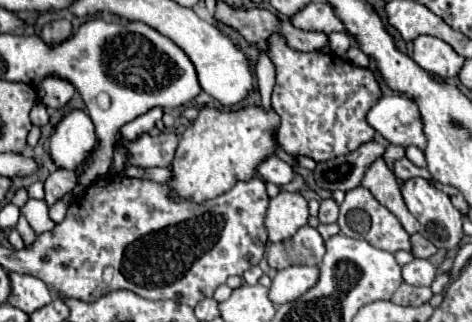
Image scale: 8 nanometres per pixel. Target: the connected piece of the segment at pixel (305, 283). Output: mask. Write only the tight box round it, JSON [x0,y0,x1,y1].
[268,266,318,306]

